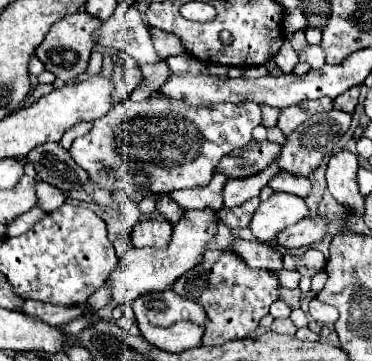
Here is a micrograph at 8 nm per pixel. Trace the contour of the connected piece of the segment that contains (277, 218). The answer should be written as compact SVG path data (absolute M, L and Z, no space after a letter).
M273 193L267 201L261 201L251 217L249 231L263 243L275 239L279 231L307 217L307 205L301 197L291 193Z

